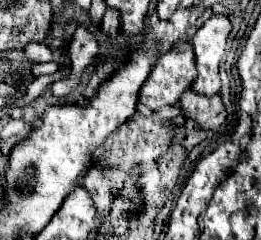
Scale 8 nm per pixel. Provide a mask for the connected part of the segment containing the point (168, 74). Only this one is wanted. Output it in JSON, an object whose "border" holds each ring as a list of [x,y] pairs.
{"border":[[[176,42],[172,50],[156,60],[150,78],[138,90],[138,104],[152,112],[162,106],[174,106],[194,78],[196,66],[192,46],[188,42]]]}

